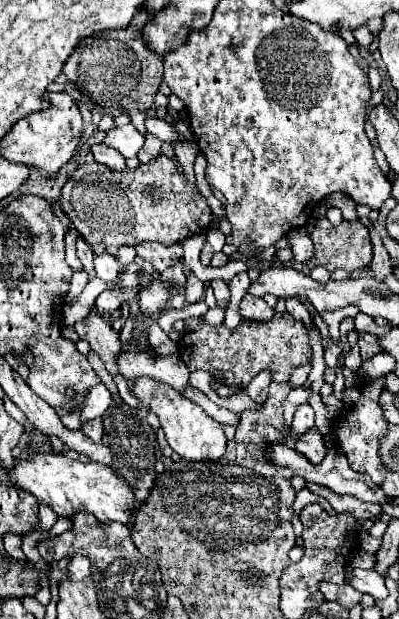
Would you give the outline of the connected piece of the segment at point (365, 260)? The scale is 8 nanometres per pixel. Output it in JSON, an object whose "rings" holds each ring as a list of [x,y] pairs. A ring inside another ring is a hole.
{"rings":[[[320,218],[312,230],[312,242],[314,242],[314,256],[306,262],[310,270],[314,266],[324,266],[328,272],[336,268],[342,268],[346,272],[364,272],[372,262],[372,242],[366,226],[358,220],[356,222],[342,220],[342,224],[332,226],[326,218]]]}

